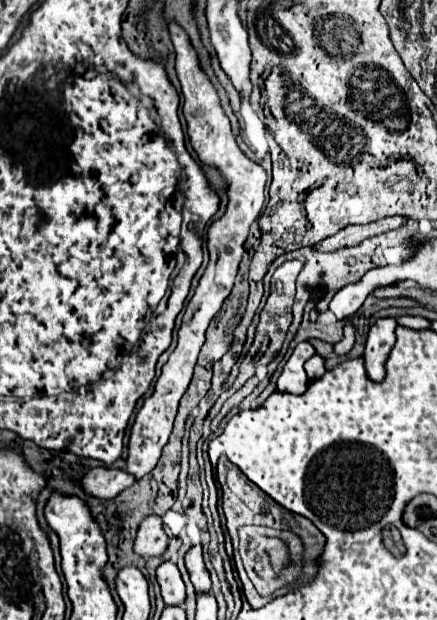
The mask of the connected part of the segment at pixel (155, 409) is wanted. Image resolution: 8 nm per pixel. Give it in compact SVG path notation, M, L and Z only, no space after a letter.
M171 21L169 25L171 31L171 39L177 51L177 77L181 83L181 93L185 102L183 103L183 115L187 122L187 134L191 139L193 149L199 155L201 163L209 163L215 165L225 179L229 181L229 205L227 211L221 219L217 219L211 227L209 227L209 239L207 239L207 249L209 249L209 265L195 289L195 295L191 297L191 301L187 303L185 315L183 315L183 325L179 329L179 339L177 339L177 347L171 353L169 361L163 365L161 369L161 377L155 383L155 391L153 395L143 401L143 407L139 409L135 423L131 427L131 435L129 435L129 445L127 445L127 473L131 473L135 479L141 479L143 475L147 475L159 461L161 449L165 447L171 429L173 429L173 421L177 415L177 407L179 401L183 397L183 393L187 391L187 385L193 377L193 367L199 355L199 349L205 341L205 331L211 323L211 319L217 315L217 311L221 309L223 301L229 297L233 283L235 283L235 275L241 263L241 257L245 253L243 243L247 239L249 227L251 223L259 217L259 213L264 208L264 191L265 181L267 181L267 173L265 169L251 161L235 143L235 137L231 133L231 125L227 115L221 109L219 103L219 95L215 91L215 87L211 85L207 73L201 69L199 65L199 57L197 51L191 45L189 35L185 33L185 29L181 29L181 25L177 25L175 21Z

